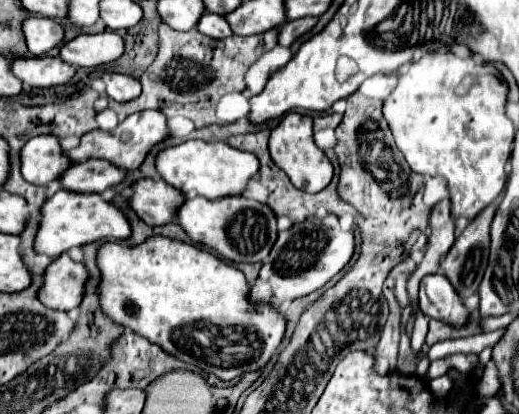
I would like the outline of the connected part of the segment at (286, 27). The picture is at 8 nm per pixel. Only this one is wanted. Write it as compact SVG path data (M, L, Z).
M304 17L304 19L296 19L296 21L286 21L280 27L280 45L290 47L300 35L308 33L314 25L318 23L318 17Z

